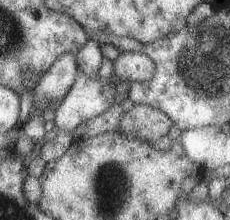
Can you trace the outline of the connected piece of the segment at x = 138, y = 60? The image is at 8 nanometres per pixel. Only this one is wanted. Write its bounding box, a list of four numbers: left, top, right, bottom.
[111,51,153,85]

